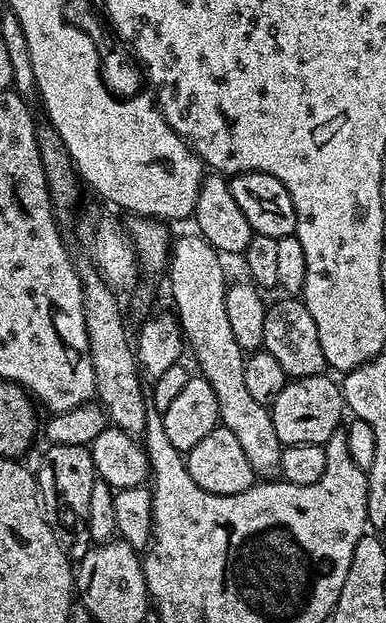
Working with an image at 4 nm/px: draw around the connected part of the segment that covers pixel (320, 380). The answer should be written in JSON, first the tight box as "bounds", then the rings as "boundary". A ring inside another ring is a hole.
{"bounds":[271,375,346,446],"boundary":[[[311,375],[286,380],[283,391],[271,406],[275,435],[279,435],[282,446],[326,445],[331,435],[338,432],[341,413],[346,412],[345,397],[340,384],[329,375]]]}

